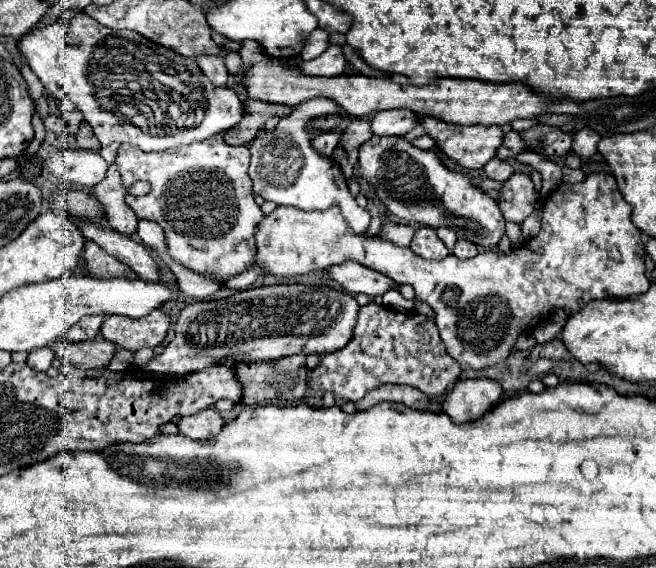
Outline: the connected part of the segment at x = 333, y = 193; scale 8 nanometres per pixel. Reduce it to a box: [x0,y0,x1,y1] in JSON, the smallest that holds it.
[248,98,370,232]

